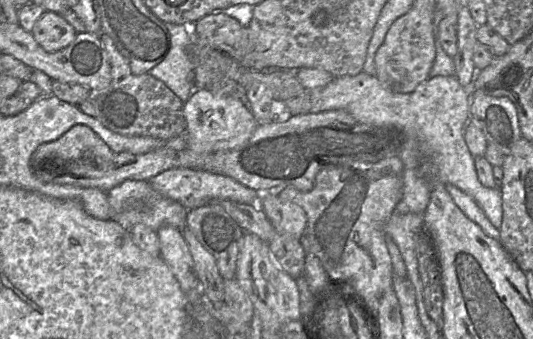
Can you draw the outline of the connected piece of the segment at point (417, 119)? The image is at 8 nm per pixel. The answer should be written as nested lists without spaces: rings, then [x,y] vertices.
[[[361,71],[355,76],[343,76],[334,78],[327,86],[305,91],[298,97],[286,100],[284,103],[284,112],[274,115],[274,121],[285,121],[298,114],[318,113],[329,110],[344,110],[352,115],[358,122],[375,126],[395,126],[405,133],[407,141],[405,142],[399,158],[403,163],[403,186],[402,196],[395,207],[395,212],[399,214],[415,213],[422,214],[430,199],[430,185],[426,178],[419,174],[419,165],[422,157],[427,157],[433,165],[433,173],[437,180],[446,184],[451,184],[470,195],[491,221],[491,223],[500,230],[503,220],[502,192],[499,187],[488,188],[481,184],[478,179],[474,157],[464,139],[466,125],[471,120],[470,104],[471,95],[474,91],[472,82],[464,87],[455,75],[435,76],[428,78],[417,88],[408,93],[392,91],[384,87],[376,75],[369,75]]]

